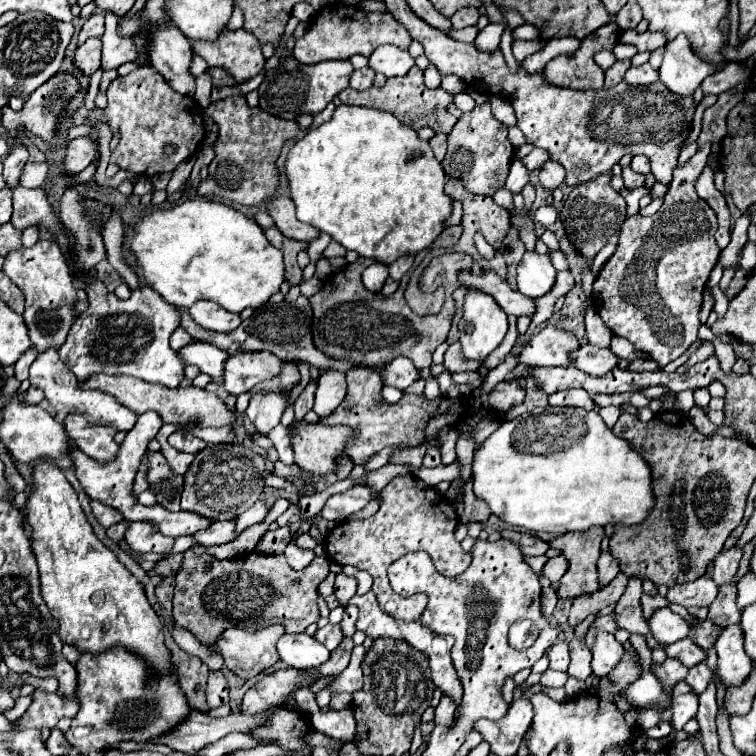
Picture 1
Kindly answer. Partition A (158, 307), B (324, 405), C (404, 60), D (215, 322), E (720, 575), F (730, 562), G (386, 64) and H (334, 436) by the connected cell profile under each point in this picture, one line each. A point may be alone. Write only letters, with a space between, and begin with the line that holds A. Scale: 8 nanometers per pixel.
A
B
C G
D
E F
H

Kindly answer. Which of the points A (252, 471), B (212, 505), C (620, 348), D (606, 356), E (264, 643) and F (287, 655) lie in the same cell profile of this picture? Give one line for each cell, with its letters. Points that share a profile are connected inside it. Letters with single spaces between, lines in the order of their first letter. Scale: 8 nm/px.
A B
C
D
E
F

